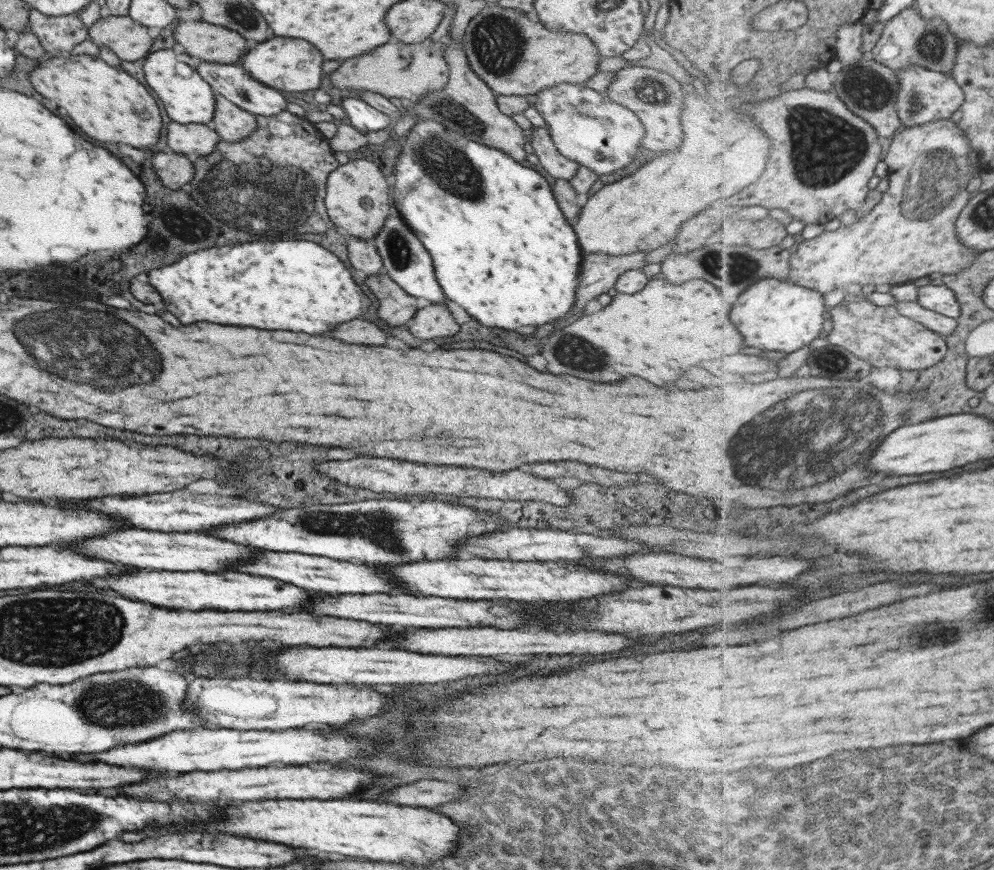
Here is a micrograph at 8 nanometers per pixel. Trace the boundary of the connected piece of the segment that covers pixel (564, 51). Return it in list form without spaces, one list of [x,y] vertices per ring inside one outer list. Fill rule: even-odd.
[[[496,4],[485,7],[480,14],[472,18],[466,27],[462,44],[471,69],[500,95],[524,97],[526,94],[536,94],[564,82],[584,84],[599,72],[597,68],[602,60],[596,45],[585,34],[548,29],[535,15],[501,8]]]

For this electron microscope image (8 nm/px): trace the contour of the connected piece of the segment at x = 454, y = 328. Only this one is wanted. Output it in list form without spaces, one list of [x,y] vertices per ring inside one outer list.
[[[446,303],[428,305],[418,309],[410,320],[410,332],[416,338],[446,338],[460,330],[454,315]]]

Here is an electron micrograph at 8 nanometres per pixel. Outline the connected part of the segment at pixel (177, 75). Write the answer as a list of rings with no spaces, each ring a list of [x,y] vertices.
[[[170,48],[150,53],[144,61],[143,71],[148,86],[174,122],[208,124],[214,117],[215,92],[197,71],[200,63],[200,59],[186,53],[176,54]]]

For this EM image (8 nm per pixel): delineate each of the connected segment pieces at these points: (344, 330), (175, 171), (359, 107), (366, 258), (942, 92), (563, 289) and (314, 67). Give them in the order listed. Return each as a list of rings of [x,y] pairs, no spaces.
[[[352,320],[352,322],[340,324],[332,332],[332,336],[344,342],[360,342],[360,344],[386,344],[388,342],[388,332],[366,320]]]
[[[155,153],[152,155],[152,166],[164,186],[181,190],[193,179],[195,166],[193,158],[178,153]]]
[[[355,97],[343,99],[342,108],[346,112],[350,124],[356,130],[365,134],[367,132],[384,130],[384,128],[390,126],[391,122],[393,122],[386,114],[379,112],[362,99],[356,99]]]
[[[350,235],[346,242],[349,260],[354,268],[362,270],[367,277],[384,272],[382,257],[373,241]]]
[[[919,64],[896,71],[900,78],[898,114],[906,127],[915,127],[943,119],[953,119],[966,104],[967,93],[954,74],[934,71]]]
[[[421,118],[416,120],[411,131],[399,142],[402,142],[400,144],[402,155],[396,163],[394,207],[400,211],[403,221],[421,240],[432,257],[435,275],[445,297],[456,302],[458,306],[462,306],[480,324],[490,326],[490,328],[516,330],[520,326],[542,326],[542,324],[548,324],[548,322],[554,322],[554,320],[566,316],[576,302],[576,286],[580,284],[580,278],[578,278],[580,276],[580,260],[583,260],[584,256],[581,254],[577,234],[558,206],[545,173],[543,171],[537,172],[532,167],[523,166],[508,156],[506,152],[488,145],[478,144],[474,140],[444,128],[442,124],[438,124],[434,120]]]
[[[272,38],[268,42],[258,44],[245,52],[241,62],[244,70],[255,79],[266,83],[269,87],[286,92],[304,92],[316,90],[322,82],[322,54],[304,40],[288,40],[288,38]]]

